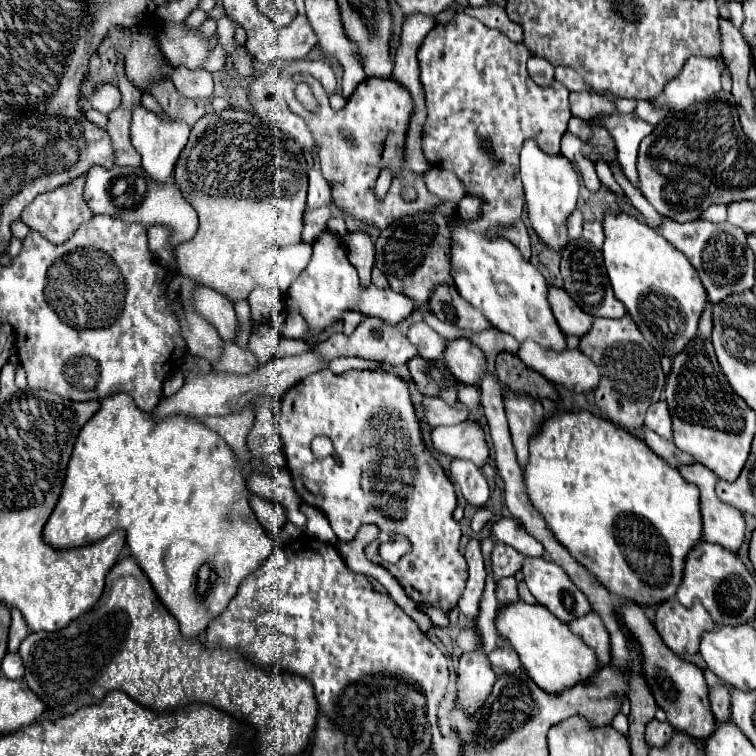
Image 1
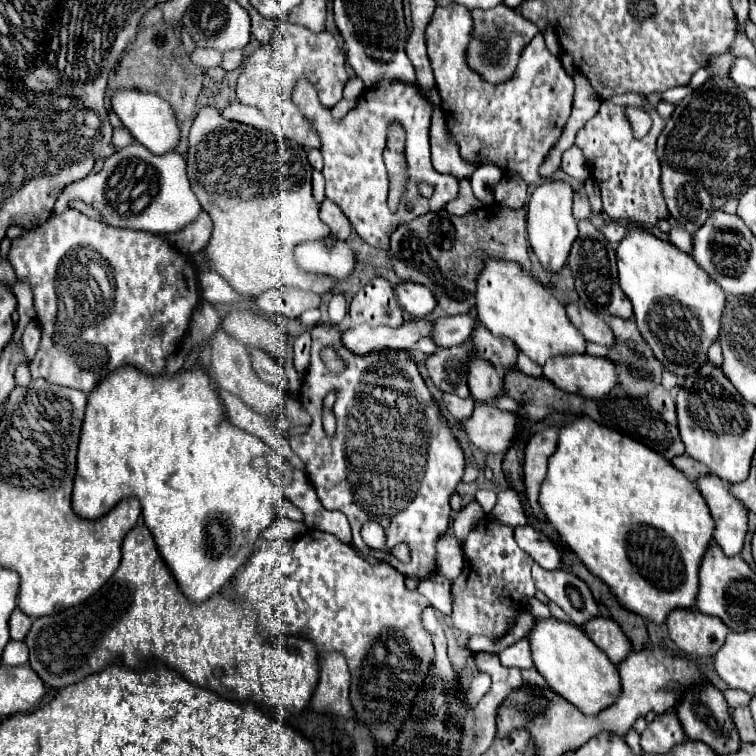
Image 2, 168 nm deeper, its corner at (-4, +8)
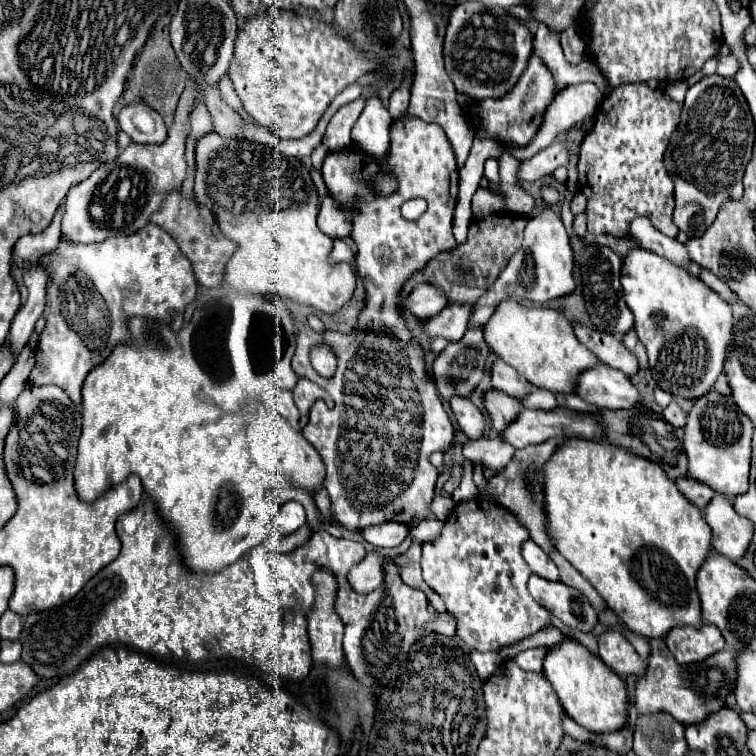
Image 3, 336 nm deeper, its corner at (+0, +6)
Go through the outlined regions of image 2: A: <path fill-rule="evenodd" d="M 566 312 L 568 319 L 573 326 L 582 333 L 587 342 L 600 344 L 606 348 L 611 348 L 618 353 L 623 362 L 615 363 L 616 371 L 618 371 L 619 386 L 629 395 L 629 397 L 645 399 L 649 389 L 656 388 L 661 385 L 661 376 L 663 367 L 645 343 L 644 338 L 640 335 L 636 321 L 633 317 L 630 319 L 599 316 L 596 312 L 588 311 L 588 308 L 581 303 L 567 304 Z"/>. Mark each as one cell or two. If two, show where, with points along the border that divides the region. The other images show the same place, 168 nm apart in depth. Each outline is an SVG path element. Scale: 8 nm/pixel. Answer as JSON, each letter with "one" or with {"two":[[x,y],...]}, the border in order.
{"A":{"two":[[608,318],[608,325],[615,339],[614,344],[610,347]]}}

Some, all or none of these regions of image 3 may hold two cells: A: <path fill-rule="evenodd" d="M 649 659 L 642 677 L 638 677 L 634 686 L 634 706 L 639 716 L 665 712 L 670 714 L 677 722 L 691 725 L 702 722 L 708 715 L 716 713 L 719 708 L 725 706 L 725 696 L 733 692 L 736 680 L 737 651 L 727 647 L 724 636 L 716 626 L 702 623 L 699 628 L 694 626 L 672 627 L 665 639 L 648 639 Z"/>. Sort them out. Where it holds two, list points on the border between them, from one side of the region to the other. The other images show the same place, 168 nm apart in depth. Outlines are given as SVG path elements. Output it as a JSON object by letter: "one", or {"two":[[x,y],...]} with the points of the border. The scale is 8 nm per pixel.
{"A":{"two":[[665,639],[667,648],[680,663],[700,661],[724,649],[726,646]]}}

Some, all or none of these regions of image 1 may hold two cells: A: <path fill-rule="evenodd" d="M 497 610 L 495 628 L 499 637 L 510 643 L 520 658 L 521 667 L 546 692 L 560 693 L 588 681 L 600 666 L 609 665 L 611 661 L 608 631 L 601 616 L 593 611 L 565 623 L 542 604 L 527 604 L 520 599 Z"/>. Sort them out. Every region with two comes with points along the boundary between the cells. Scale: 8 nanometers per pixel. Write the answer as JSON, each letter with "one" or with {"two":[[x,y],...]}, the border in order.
{"A":{"two":[[567,623],[566,625],[595,654],[595,658],[600,665]]}}

